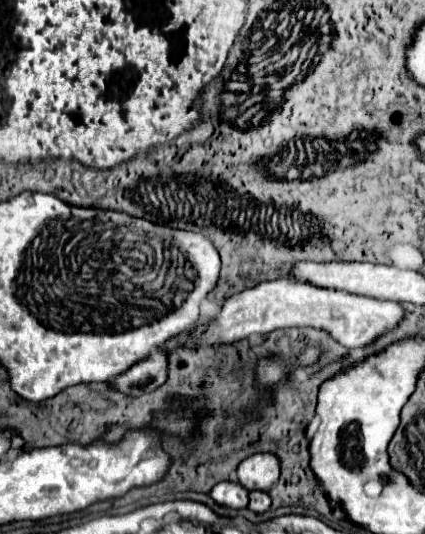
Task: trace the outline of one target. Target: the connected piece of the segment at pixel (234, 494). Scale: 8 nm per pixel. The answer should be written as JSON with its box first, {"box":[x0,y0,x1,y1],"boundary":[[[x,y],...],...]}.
{"box":[211,481,249,509],"boundary":[[[231,481],[217,483],[211,491],[211,497],[215,503],[229,507],[229,509],[245,509],[249,503],[247,489],[243,489],[239,483],[231,483]]]}

